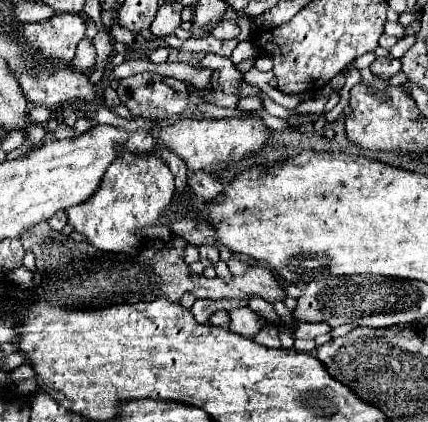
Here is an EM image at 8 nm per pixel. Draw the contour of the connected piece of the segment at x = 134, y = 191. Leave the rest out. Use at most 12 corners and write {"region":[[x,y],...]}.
{"region":[[126,150],[68,224],[102,252],[136,254],[162,224],[174,176]]}

